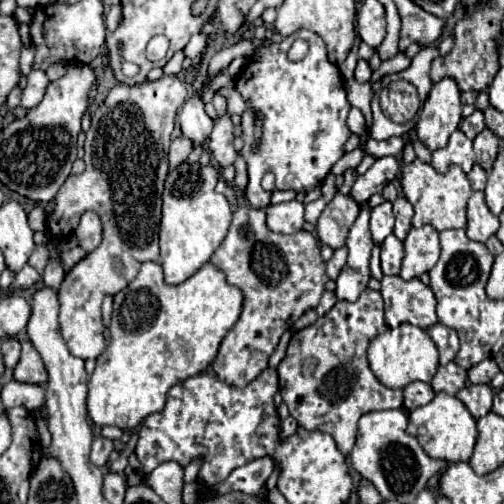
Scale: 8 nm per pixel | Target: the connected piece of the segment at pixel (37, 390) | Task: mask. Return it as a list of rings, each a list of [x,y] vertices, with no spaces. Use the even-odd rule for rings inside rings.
[[[11,380],[1,390],[1,402],[3,402],[5,408],[25,406],[29,412],[33,412],[45,402],[45,388]]]

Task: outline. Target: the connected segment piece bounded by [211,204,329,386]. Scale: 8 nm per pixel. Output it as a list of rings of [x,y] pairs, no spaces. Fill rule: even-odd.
[[[243,204],[235,210],[231,228],[211,262],[219,266],[227,274],[227,280],[237,284],[245,296],[241,318],[221,342],[219,354],[213,360],[215,374],[227,384],[247,386],[267,368],[267,360],[277,348],[281,334],[289,330],[305,310],[319,304],[325,282],[329,280],[325,274],[325,260],[311,232],[275,234],[267,228],[263,210]],[[273,246],[281,256],[273,256]]]

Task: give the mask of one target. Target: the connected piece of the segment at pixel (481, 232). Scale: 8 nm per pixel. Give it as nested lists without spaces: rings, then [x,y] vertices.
[[[473,192],[467,206],[467,220],[467,236],[477,242],[485,242],[499,228],[499,218],[487,208],[483,192]]]

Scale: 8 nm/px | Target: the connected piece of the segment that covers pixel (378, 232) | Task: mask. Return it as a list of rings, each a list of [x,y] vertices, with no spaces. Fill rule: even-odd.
[[[383,202],[377,208],[371,210],[371,220],[369,220],[369,230],[371,238],[375,244],[381,244],[391,232],[393,232],[395,216],[391,210],[391,202]]]

